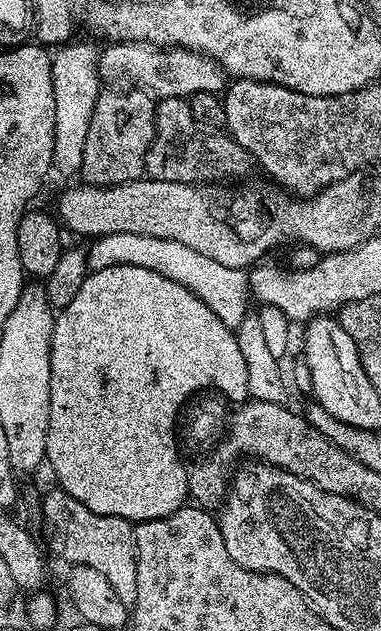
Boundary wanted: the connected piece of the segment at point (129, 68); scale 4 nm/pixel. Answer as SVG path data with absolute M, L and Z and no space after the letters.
M122 40L107 45L105 52L98 56L98 75L105 85L127 86L137 92L147 92L157 101L166 98L187 98L195 92L223 93L226 88L226 73L216 60L203 56L200 52L191 52L188 48L165 48L159 44L147 44L144 40Z

